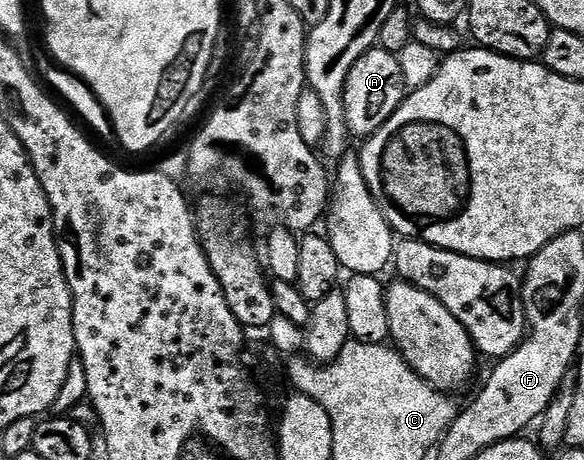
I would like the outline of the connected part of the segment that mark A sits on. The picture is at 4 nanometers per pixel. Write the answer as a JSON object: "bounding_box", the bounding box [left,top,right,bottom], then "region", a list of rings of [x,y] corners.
{"bounding_box":[344,45,406,137],"region":[[[377,45],[366,52],[350,69],[344,90],[344,108],[348,114],[348,130],[353,136],[371,137],[378,133],[390,117],[404,104],[406,88],[399,58]]]}

